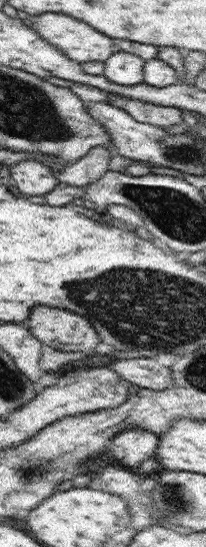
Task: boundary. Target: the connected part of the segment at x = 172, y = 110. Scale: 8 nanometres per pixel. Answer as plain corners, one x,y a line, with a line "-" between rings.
111,93
111,104
125,109
135,120
155,126
169,128
173,124
183,122
181,109
172,106
161,106
119,93

